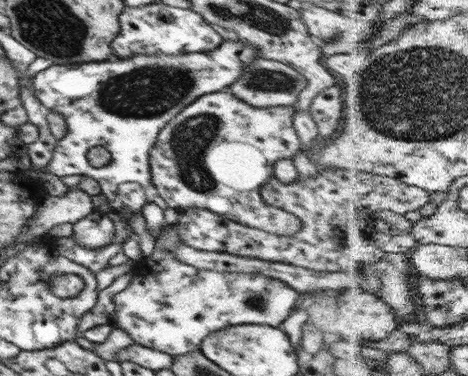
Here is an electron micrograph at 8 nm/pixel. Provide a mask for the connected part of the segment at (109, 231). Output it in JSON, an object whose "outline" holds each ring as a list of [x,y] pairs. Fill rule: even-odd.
{"outline":[[[96,209],[73,224],[72,241],[91,249],[99,249],[113,243],[116,226],[106,213]]]}

